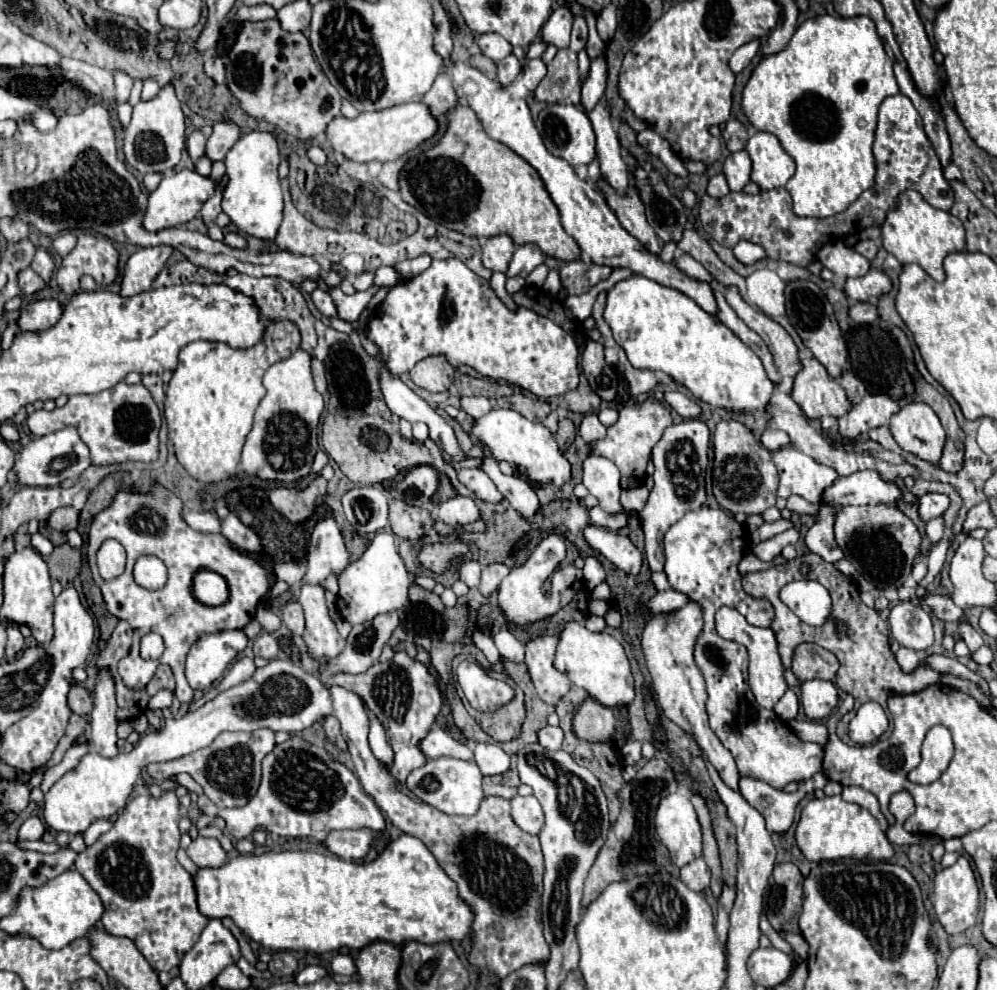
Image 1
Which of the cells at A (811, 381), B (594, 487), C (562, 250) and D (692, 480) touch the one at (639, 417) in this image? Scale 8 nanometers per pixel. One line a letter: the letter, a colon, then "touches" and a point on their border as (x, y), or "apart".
A: apart
B: touches (614, 463)
C: apart
D: touches (658, 440)

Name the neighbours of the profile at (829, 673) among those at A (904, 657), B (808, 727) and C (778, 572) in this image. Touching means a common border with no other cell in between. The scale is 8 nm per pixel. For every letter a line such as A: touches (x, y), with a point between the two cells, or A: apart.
A: apart
B: apart
C: touches (823, 648)

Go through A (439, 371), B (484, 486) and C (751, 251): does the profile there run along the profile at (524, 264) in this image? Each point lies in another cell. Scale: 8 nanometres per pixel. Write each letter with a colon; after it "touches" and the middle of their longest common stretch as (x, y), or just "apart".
A: apart
B: apart
C: apart

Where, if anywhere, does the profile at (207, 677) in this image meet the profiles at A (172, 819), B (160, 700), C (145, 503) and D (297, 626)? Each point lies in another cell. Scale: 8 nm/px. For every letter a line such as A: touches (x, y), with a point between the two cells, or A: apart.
A: apart
B: apart
C: touches (191, 647)
D: apart

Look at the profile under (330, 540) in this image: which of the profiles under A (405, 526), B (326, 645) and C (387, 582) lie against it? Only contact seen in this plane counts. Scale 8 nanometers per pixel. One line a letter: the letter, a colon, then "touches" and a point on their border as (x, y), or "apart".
A: apart
B: touches (312, 583)
C: touches (344, 568)

